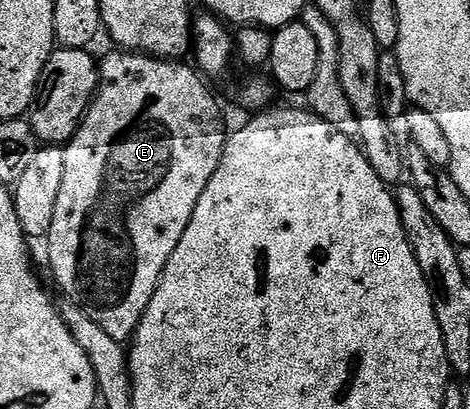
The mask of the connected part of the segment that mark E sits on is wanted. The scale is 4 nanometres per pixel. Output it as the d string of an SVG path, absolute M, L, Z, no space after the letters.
M115 51L105 61L99 62L100 87L96 90L95 97L81 121L78 131L73 135L71 141L63 146L66 155L66 172L62 179L62 191L58 191L58 207L54 207L54 227L50 227L46 244L48 244L48 261L52 264L52 273L60 284L63 296L80 305L110 339L121 343L132 340L132 334L136 332L138 323L150 303L154 299L154 291L160 282L162 271L174 255L178 247L178 239L186 231L190 223L190 215L194 215L194 207L198 207L198 199L202 199L202 191L206 191L206 183L218 171L218 163L224 154L224 117L220 114L220 105L212 98L210 90L204 86L205 78L191 64L180 65L179 60L165 59L163 57L150 57L146 53L135 51Z

